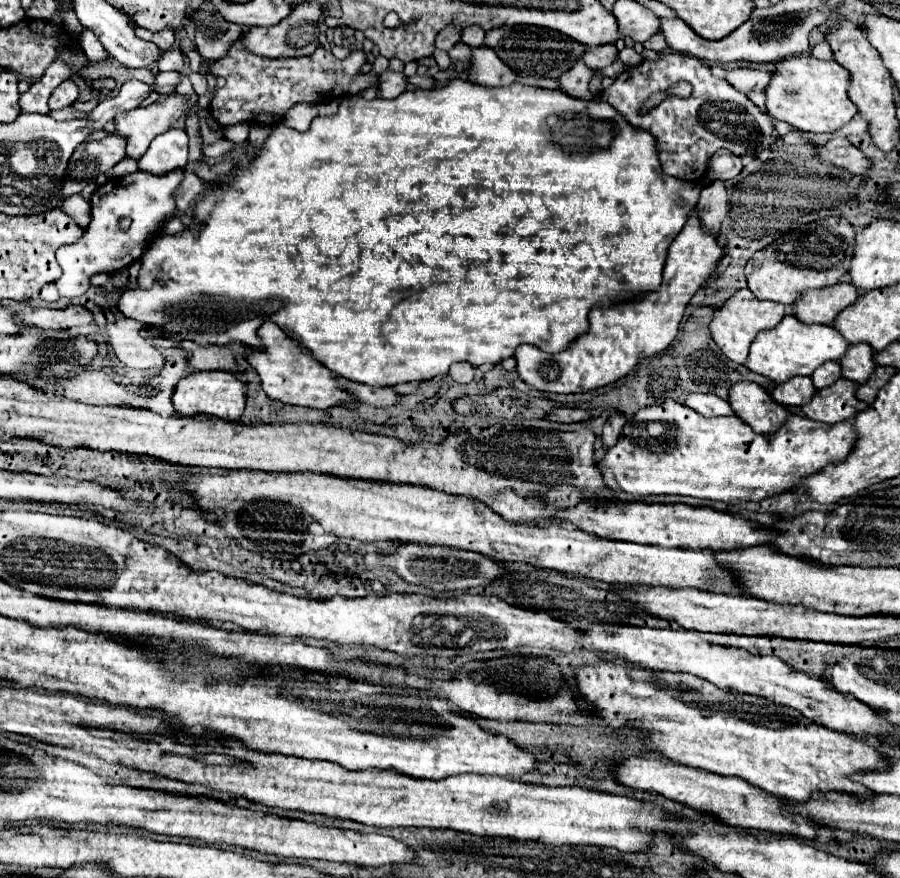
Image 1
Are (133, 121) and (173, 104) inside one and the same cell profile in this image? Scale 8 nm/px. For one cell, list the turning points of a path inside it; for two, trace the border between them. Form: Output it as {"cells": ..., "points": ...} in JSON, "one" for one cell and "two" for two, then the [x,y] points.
{"cells":"one","points":[[153,113]]}

